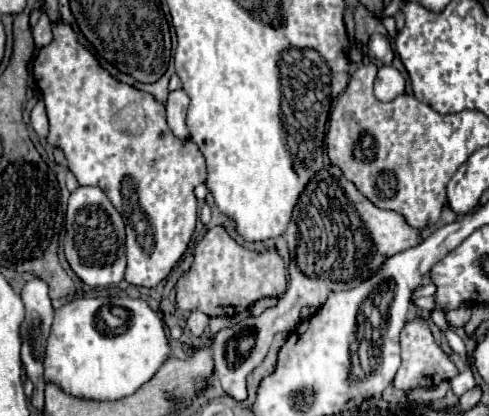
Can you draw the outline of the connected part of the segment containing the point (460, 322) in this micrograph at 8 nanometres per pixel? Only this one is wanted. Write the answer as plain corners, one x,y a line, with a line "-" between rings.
464,302
464,304
460,304
458,308
448,310
448,312
446,312
446,318
448,318
448,324
450,324
450,326
464,326
464,324
470,320
470,314
472,314
472,306

